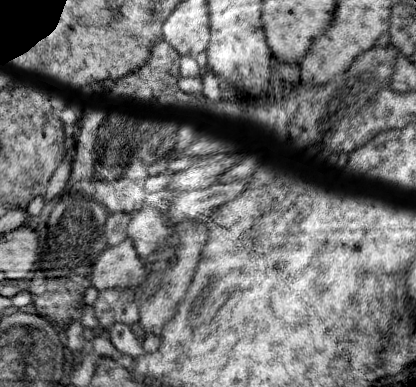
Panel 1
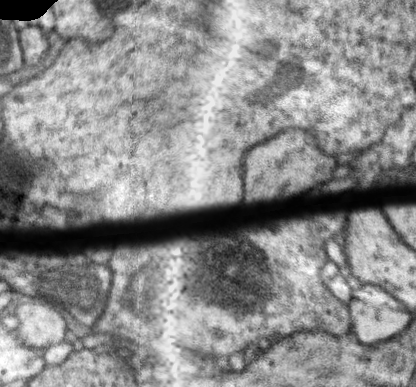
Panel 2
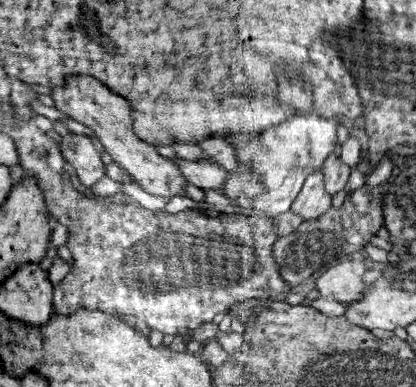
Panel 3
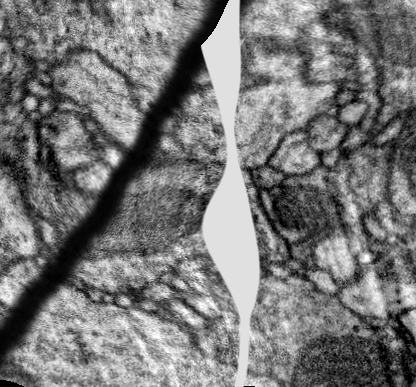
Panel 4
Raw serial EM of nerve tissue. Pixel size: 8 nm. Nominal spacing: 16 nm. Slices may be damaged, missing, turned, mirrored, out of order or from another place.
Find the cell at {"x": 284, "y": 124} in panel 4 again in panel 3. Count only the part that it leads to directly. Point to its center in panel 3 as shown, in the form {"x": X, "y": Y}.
{"x": 282, "y": 164}

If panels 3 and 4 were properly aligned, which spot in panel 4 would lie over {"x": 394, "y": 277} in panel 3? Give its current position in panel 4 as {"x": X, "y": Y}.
{"x": 392, "y": 261}

